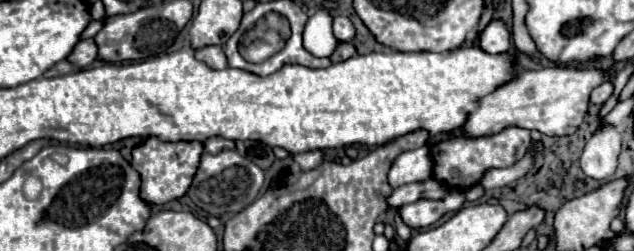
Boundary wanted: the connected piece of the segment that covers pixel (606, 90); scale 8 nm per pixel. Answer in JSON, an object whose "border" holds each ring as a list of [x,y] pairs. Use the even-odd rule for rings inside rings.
{"border":[[[603,82],[601,86],[597,86],[597,88],[591,90],[591,96],[589,96],[589,98],[591,98],[593,104],[603,106],[605,100],[607,100],[611,94],[613,94],[613,84],[611,84],[611,82]]]}

